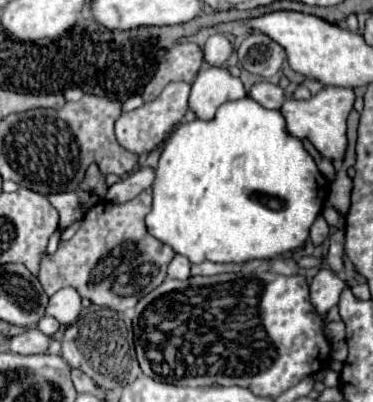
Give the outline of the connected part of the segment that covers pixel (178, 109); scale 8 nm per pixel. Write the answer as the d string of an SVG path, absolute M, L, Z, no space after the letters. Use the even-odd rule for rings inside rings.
M183 81L181 83L169 83L155 101L145 103L139 109L133 109L129 113L119 115L119 119L115 121L117 143L123 149L127 149L135 155L149 153L151 149L155 149L167 137L167 133L173 129L173 125L177 125L183 119L183 115L187 113L187 109L189 109L189 91L191 91L191 83L183 83Z

